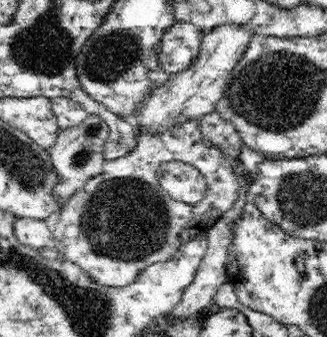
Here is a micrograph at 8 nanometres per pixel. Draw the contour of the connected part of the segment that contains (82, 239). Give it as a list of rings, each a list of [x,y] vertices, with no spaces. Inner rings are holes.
[[[189,120],[181,126],[174,126],[166,133],[155,136],[140,132],[137,135],[138,145],[130,155],[105,161],[102,171],[88,180],[79,192],[72,194],[62,208],[52,232],[54,236],[52,247],[56,252],[66,261],[77,264],[99,286],[125,288],[133,284],[150,264],[165,262],[177,254],[181,244],[204,237],[206,230],[213,226],[213,222],[237,198],[239,174],[235,175],[229,169],[229,163],[221,157],[221,151],[217,147],[205,142],[199,128],[198,121]],[[171,160],[188,162],[200,170],[206,182],[206,192],[199,202],[187,205],[174,201],[160,186],[157,170],[164,162]]]

